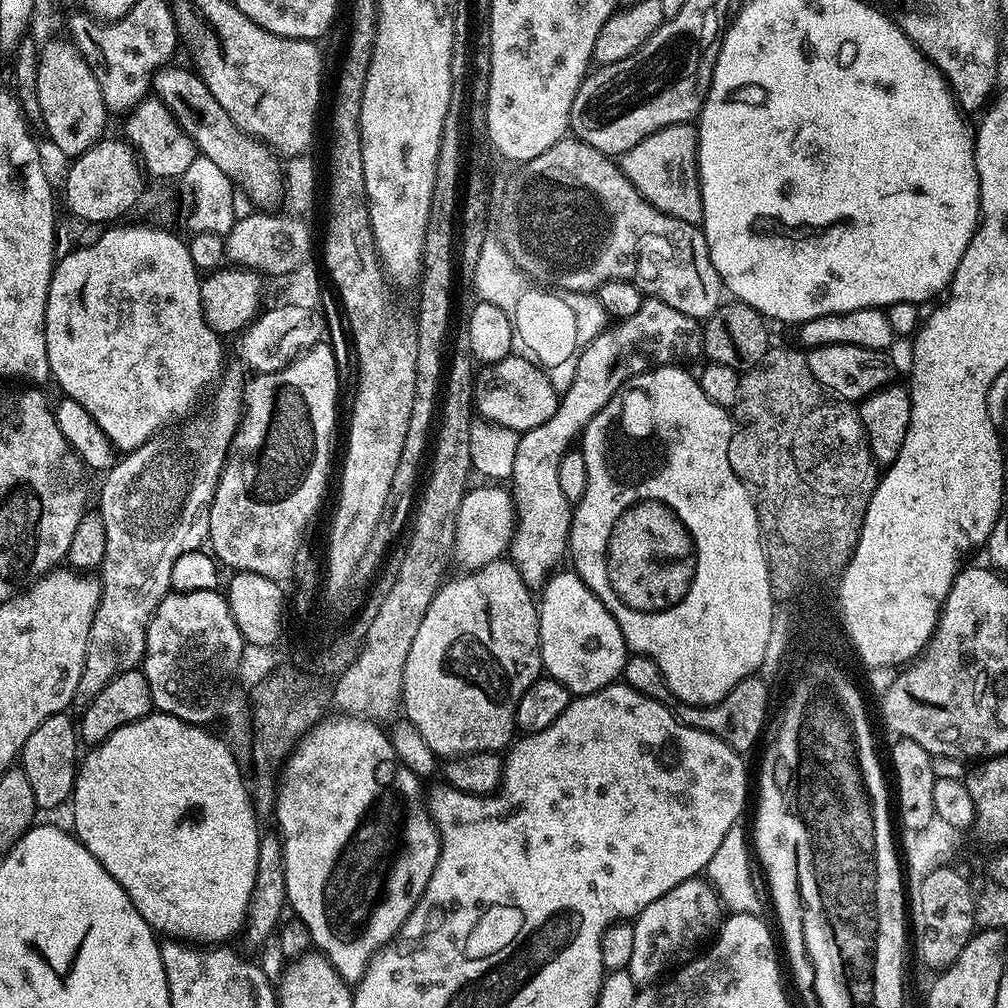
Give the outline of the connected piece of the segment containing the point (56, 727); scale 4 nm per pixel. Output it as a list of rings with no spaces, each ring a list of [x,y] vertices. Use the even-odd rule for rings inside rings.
[[[67,711],[54,714],[26,738],[26,746],[19,754],[18,760],[22,765],[26,778],[30,778],[30,786],[34,790],[34,802],[37,809],[56,808],[59,804],[67,805],[76,784],[78,771],[78,728],[68,717]]]

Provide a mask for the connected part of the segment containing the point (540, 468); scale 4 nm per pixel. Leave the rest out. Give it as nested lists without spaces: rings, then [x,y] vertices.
[[[645,298],[630,318],[609,325],[581,347],[575,357],[574,378],[563,389],[551,418],[542,422],[542,426],[534,426],[523,433],[518,442],[518,454],[510,477],[510,492],[518,511],[510,559],[533,590],[547,581],[557,567],[555,564],[563,556],[565,559],[569,551],[568,535],[572,529],[574,508],[566,494],[562,494],[558,466],[573,447],[572,439],[583,433],[602,406],[606,406],[606,402],[610,402],[610,398],[614,398],[616,391],[632,376],[649,371],[653,366],[688,366],[691,360],[701,359],[704,351],[704,333],[698,321],[655,298]]]

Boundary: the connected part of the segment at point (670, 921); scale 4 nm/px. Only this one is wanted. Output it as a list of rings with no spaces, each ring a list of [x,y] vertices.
[[[702,878],[678,882],[678,886],[674,886],[674,890],[666,890],[662,898],[654,898],[654,902],[650,902],[650,906],[642,909],[632,924],[634,954],[630,954],[630,962],[627,966],[629,975],[636,982],[655,981],[661,975],[659,972],[679,952],[694,947],[703,936],[713,935],[714,929],[722,920],[720,912],[722,913],[720,899],[712,886]]]

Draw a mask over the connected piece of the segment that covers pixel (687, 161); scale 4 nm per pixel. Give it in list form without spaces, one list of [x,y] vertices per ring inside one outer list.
[[[691,123],[671,124],[646,138],[642,138],[642,142],[638,142],[638,146],[630,146],[630,150],[626,150],[619,157],[618,165],[624,172],[624,177],[636,187],[638,194],[642,194],[642,198],[646,202],[650,202],[650,206],[654,206],[662,214],[673,216],[687,224],[700,226],[704,223],[704,211],[702,210],[700,169],[696,163],[697,151],[697,129]]]

